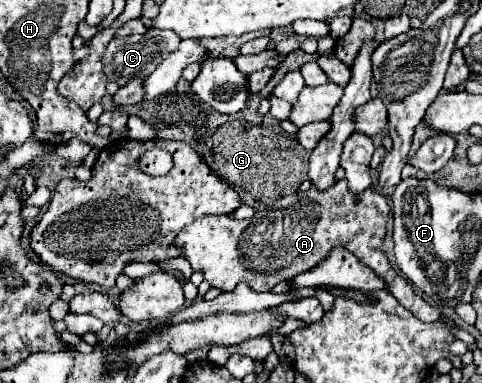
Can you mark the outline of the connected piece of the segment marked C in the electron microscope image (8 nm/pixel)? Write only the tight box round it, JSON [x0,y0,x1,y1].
[103,29,179,87]

